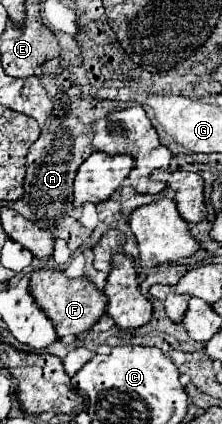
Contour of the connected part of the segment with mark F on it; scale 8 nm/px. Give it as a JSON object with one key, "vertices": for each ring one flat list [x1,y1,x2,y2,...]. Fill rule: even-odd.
{"vertices":[[49,269,33,271,29,281,29,291,37,301,37,305,53,321,59,337,77,335,81,331,91,329,91,325,105,313,105,307,107,307,103,293,89,279,85,277,69,279,63,271,49,271]]}

